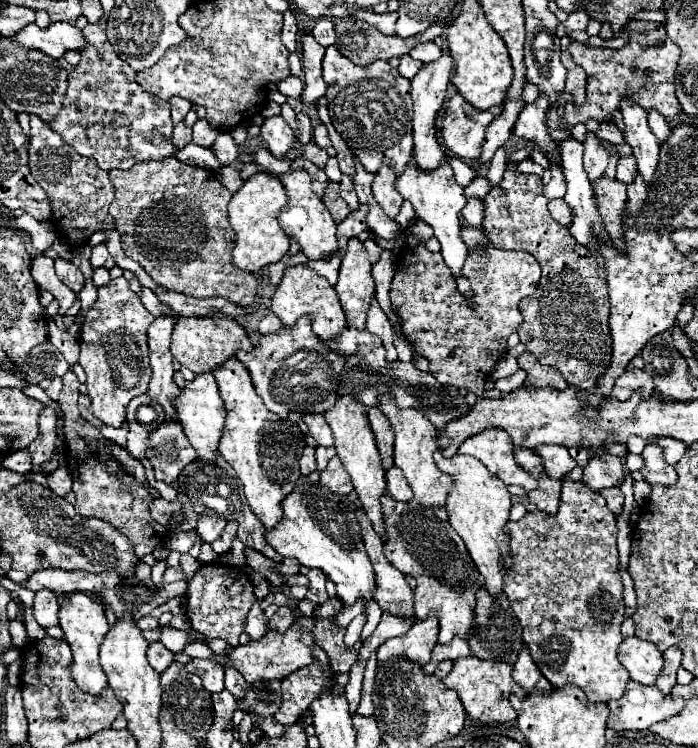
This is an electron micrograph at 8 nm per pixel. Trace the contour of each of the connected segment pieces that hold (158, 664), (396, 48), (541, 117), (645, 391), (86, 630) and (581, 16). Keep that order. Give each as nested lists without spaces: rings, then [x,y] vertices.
[[[151,642],[147,648],[147,660],[157,672],[163,672],[173,662],[173,652],[167,650],[161,642]]]
[[[339,18],[335,20],[335,32],[337,32],[337,48],[339,52],[343,52],[351,62],[359,64],[359,66],[367,66],[375,60],[391,60],[391,58],[401,58],[403,54],[407,54],[411,48],[415,48],[419,42],[429,42],[435,40],[441,34],[441,24],[439,26],[431,26],[421,34],[415,34],[411,38],[399,38],[399,36],[385,36],[381,34],[375,26],[367,24],[367,22],[355,22],[351,18]]]
[[[539,94],[539,98],[531,104],[527,104],[517,122],[515,122],[515,128],[513,132],[529,142],[535,142],[539,148],[543,148],[549,156],[551,162],[559,164],[559,150],[557,150],[557,144],[551,140],[551,136],[547,134],[547,126],[545,126],[545,110],[549,106],[549,98],[547,94]]]
[[[629,370],[625,372],[613,386],[611,396],[619,402],[629,400],[633,394],[639,394],[641,398],[649,398],[653,394],[653,378],[645,370]]]
[[[77,592],[77,594],[69,594],[63,602],[61,602],[61,610],[59,610],[59,626],[65,632],[65,640],[71,646],[73,652],[73,664],[71,664],[71,672],[75,678],[75,684],[79,686],[79,690],[89,692],[89,694],[101,694],[107,688],[107,678],[103,674],[103,668],[99,664],[99,646],[105,640],[107,632],[109,632],[109,624],[105,620],[105,610],[103,604],[99,604],[97,600],[93,600],[91,596]]]
[[[577,10],[573,14],[569,14],[569,18],[563,22],[563,28],[567,30],[567,34],[575,32],[575,30],[585,30],[589,24],[589,16],[585,10]]]

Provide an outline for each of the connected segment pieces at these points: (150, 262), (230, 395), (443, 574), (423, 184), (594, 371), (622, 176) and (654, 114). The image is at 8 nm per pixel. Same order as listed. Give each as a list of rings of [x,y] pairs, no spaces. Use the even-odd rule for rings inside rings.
[[[169,156],[163,160],[141,162],[131,170],[111,170],[109,176],[115,186],[115,200],[109,206],[109,214],[121,234],[123,250],[129,258],[139,262],[161,288],[181,292],[191,298],[219,296],[237,306],[249,306],[255,300],[257,278],[251,272],[243,272],[231,264],[231,250],[235,242],[227,216],[231,192],[209,170]]]
[[[229,358],[213,374],[227,410],[219,452],[243,482],[245,498],[255,516],[267,530],[273,530],[283,520],[283,500],[287,494],[291,494],[301,476],[299,458],[307,446],[305,434],[295,424],[281,420],[277,414],[265,408],[261,398],[255,394],[247,368],[239,360]]]
[[[389,496],[381,498],[381,506],[383,506],[383,518],[385,518],[385,530],[389,540],[385,542],[385,554],[387,560],[397,566],[403,574],[411,574],[417,580],[425,582],[417,582],[415,588],[415,616],[417,618],[427,618],[429,612],[435,612],[439,618],[439,644],[447,644],[451,642],[455,636],[467,638],[473,624],[475,624],[475,594],[477,590],[483,588],[483,578],[475,566],[475,562],[471,560],[461,536],[451,528],[449,522],[439,520],[431,510],[423,510],[419,506],[419,502],[409,500],[409,502],[395,502]]]
[[[411,160],[407,170],[401,174],[401,178],[395,182],[397,186],[397,192],[409,200],[415,208],[415,214],[417,218],[421,218],[423,222],[427,222],[433,232],[435,232],[435,238],[439,240],[441,244],[441,256],[445,260],[445,264],[451,268],[453,276],[455,276],[455,282],[457,282],[457,290],[465,296],[465,300],[469,302],[469,308],[473,310],[475,308],[475,302],[473,302],[473,290],[471,290],[471,282],[467,276],[463,276],[463,266],[465,266],[465,260],[467,260],[467,244],[463,242],[461,238],[461,210],[465,208],[467,204],[467,198],[463,194],[463,186],[457,184],[455,180],[455,174],[451,170],[451,166],[447,164],[447,160],[443,160],[433,172],[423,172],[423,170],[417,170],[415,162]]]
[[[507,164],[503,180],[499,186],[491,188],[491,192],[483,198],[485,220],[483,226],[489,234],[489,240],[495,248],[503,250],[523,250],[537,258],[541,264],[541,280],[535,294],[523,298],[519,302],[519,310],[523,316],[523,324],[519,326],[519,338],[527,346],[527,350],[547,366],[557,368],[563,378],[581,390],[593,390],[597,376],[603,374],[611,356],[611,336],[609,336],[609,298],[607,284],[603,284],[597,276],[597,262],[593,254],[581,246],[569,232],[569,226],[555,222],[547,210],[547,198],[543,194],[541,176],[535,174],[515,174],[513,164]]]
[[[621,156],[619,164],[617,164],[617,180],[623,184],[631,184],[635,180],[637,174],[637,166],[635,166],[635,158],[633,156]]]
[[[657,110],[649,112],[649,128],[657,136],[659,144],[665,144],[671,138],[671,128],[669,128],[669,124],[665,122],[665,118]]]

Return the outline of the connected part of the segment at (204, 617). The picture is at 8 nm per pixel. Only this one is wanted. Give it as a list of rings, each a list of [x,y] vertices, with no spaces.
[[[203,564],[197,574],[189,580],[187,588],[187,618],[191,628],[205,640],[221,638],[231,646],[239,644],[239,636],[243,634],[245,616],[251,606],[257,602],[255,586],[251,578],[237,566],[229,564]]]

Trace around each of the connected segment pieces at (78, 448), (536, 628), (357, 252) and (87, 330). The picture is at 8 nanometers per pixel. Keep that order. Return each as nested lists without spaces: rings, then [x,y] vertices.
[[[69,370],[63,376],[63,390],[59,394],[59,404],[63,410],[63,426],[67,436],[65,458],[73,476],[73,492],[77,496],[75,510],[79,510],[81,516],[95,516],[113,524],[133,542],[135,554],[141,558],[143,554],[153,552],[153,548],[163,542],[165,528],[155,520],[151,520],[149,514],[149,504],[153,496],[111,458],[113,442],[105,440],[95,426],[91,426],[87,420],[81,418],[77,410],[77,398],[79,398],[79,380],[75,372]]]
[[[563,480],[557,514],[527,512],[519,522],[507,522],[507,534],[511,536],[509,554],[513,558],[513,574],[505,576],[503,590],[523,626],[523,640],[537,668],[555,688],[565,684],[579,686],[589,702],[619,700],[629,682],[627,670],[617,660],[617,648],[623,642],[619,628],[625,620],[625,602],[619,574],[617,522],[605,498],[587,490],[583,482]]]
[[[351,238],[347,246],[335,290],[339,294],[347,326],[363,332],[367,310],[375,296],[375,280],[371,276],[371,262],[367,260],[365,248],[357,238]]]
[[[123,276],[97,290],[99,298],[85,314],[85,322],[79,334],[79,364],[87,374],[87,396],[91,398],[93,414],[103,424],[119,428],[125,422],[127,404],[135,396],[147,392],[151,378],[147,328],[153,322],[153,314],[145,310],[139,296],[129,288],[129,282]]]

